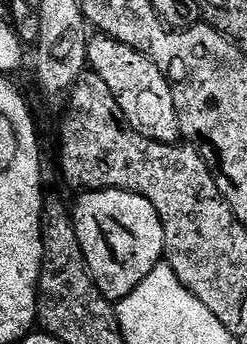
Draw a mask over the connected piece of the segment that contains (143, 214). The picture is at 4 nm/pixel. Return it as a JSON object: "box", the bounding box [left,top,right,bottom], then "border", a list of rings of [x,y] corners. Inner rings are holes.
{"box":[73,188,164,300],"border":[[[123,188],[87,190],[80,196],[73,204],[73,215],[87,268],[107,300],[124,300],[164,259],[161,218],[149,198]]]}

